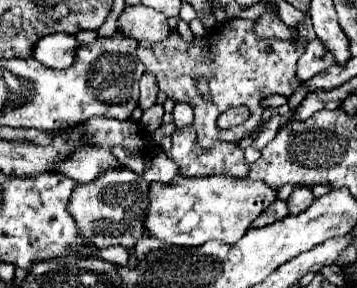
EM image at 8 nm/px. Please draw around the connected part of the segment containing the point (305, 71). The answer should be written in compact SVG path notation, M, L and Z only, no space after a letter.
M315 38L307 44L307 48L297 64L297 76L305 82L305 80L325 72L325 68L329 68L333 62L335 62L333 54L325 48L325 44L319 38Z

